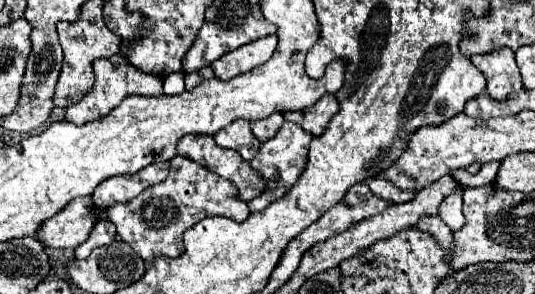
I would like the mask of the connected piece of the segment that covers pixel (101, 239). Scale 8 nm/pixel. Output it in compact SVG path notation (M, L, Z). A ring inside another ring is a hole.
M106 218L98 220L98 224L96 224L94 230L90 232L88 240L78 246L76 256L78 256L78 258L84 258L84 256L90 254L96 246L106 246L106 244L114 242L114 236L116 236L116 226L114 226L110 220L106 220Z

